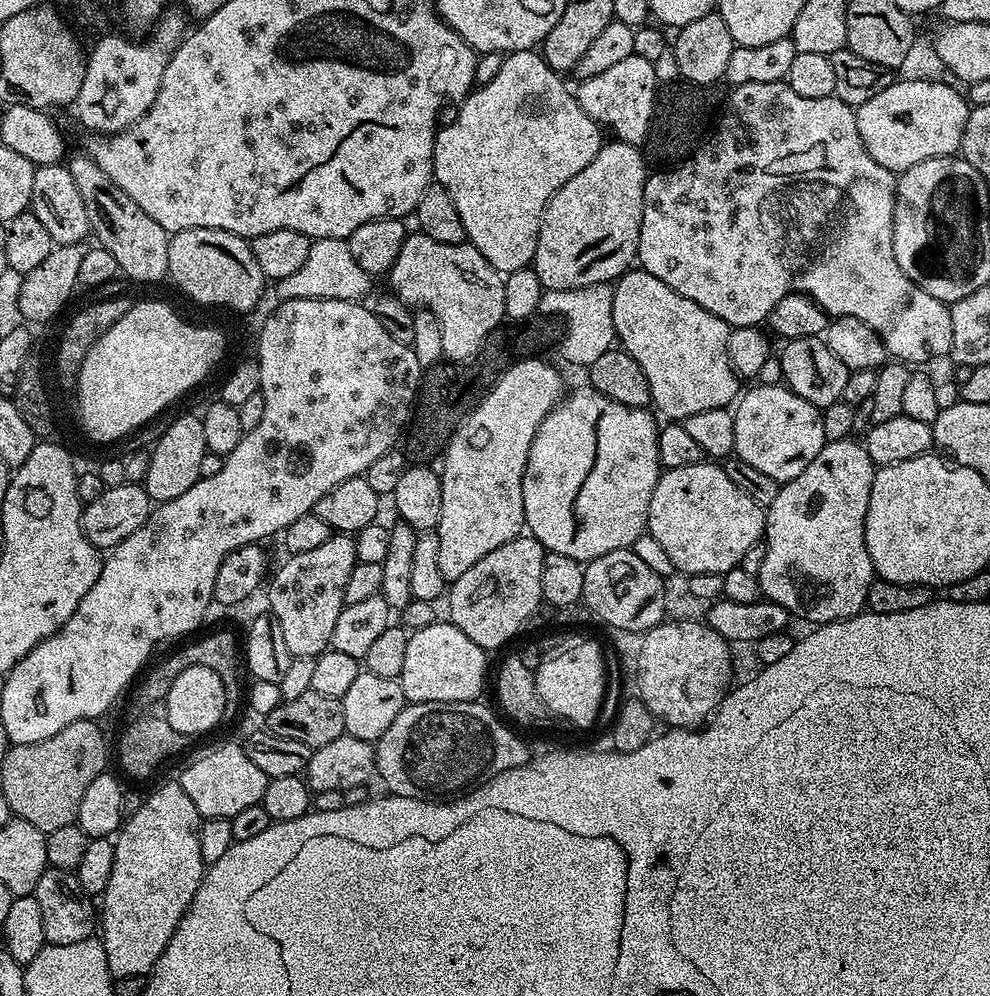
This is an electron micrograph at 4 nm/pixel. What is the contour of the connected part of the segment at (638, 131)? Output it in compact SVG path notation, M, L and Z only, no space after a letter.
M633 54L630 58L622 58L622 62L610 66L603 74L579 81L578 87L574 95L582 110L605 129L612 128L617 141L637 146L647 141L658 95L653 61Z

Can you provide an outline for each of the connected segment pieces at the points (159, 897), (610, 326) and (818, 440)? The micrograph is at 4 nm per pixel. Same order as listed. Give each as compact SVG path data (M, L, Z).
M178 781L158 787L121 825L114 840L113 870L98 916L109 977L147 977L162 950L166 950L206 871L200 854L201 823L197 806Z
M595 284L594 286L582 286L574 290L554 290L545 291L540 296L540 312L545 317L557 318L561 316L564 319L563 331L566 334L567 341L564 345L564 354L569 360L587 361L589 364L598 362L602 354L613 351L617 343L616 331L614 330L614 294L612 293L612 284Z
M757 383L755 387L739 397L732 412L735 455L776 481L798 478L825 446L822 411L806 398L798 398L783 383Z

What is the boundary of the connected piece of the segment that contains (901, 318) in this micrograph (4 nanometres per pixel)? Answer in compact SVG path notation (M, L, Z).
M750 82L746 86L735 86L731 89L732 93L728 96L728 105L724 108L724 117L715 125L714 131L701 143L700 147L687 157L683 162L677 163L669 172L656 172L647 177L644 182L644 209L642 210L642 226L640 227L640 237L638 238L638 257L639 267L644 271L654 274L654 278L662 278L662 282L666 282L666 286L670 286L670 290L678 290L678 294L682 294L682 298L690 298L690 302L698 302L698 306L702 306L702 310L710 310L710 314L714 314L718 318L722 318L722 322L726 322L729 329L741 328L742 326L750 326L751 328L763 325L767 321L770 310L774 310L774 306L778 306L778 302L782 302L782 298L786 298L786 294L791 292L801 292L803 296L809 296L814 302L818 302L818 306L823 312L828 313L829 317L849 316L850 318L858 318L861 322L866 322L866 326L870 326L870 330L874 330L882 338L882 342L886 346L889 357L895 358L908 366L914 364L924 364L927 360L936 360L939 356L947 357L952 351L952 331L950 330L950 314L948 313L949 305L944 301L934 298L934 294L926 294L926 290L919 288L910 277L904 273L902 266L898 266L898 258L894 258L894 206L896 205L896 181L897 177L890 170L886 170L886 166L878 166L878 162L874 162L874 158L870 158L870 154L866 150L866 146L862 142L862 138L858 134L858 122L856 121L856 108L851 104L842 102L835 94L826 98L802 98L802 94L794 94L794 90L790 90L787 82Z

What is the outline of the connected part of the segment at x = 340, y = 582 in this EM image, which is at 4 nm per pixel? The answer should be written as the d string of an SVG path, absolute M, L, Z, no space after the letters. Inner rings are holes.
M334 534L326 538L322 546L288 556L285 561L277 572L275 569L271 573L266 584L268 604L272 607L269 608L270 615L282 629L289 654L293 657L318 657L329 650L334 625L338 623L338 614L342 614L345 606L346 581L350 579L350 570L354 570L358 562L356 541L348 534Z

